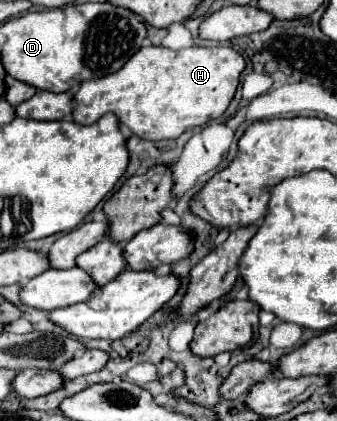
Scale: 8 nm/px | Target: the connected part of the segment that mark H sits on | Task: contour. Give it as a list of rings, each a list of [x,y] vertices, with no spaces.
[[[148,46],[140,48],[124,68],[120,68],[114,74],[108,74],[100,80],[86,80],[80,84],[80,90],[74,92],[74,122],[76,124],[94,124],[100,116],[106,112],[112,112],[120,124],[128,126],[132,134],[140,136],[142,140],[170,140],[178,138],[182,132],[204,126],[206,122],[218,118],[228,108],[230,100],[234,98],[234,92],[240,82],[240,74],[244,70],[244,58],[234,48],[180,48],[170,50],[162,46]]]

